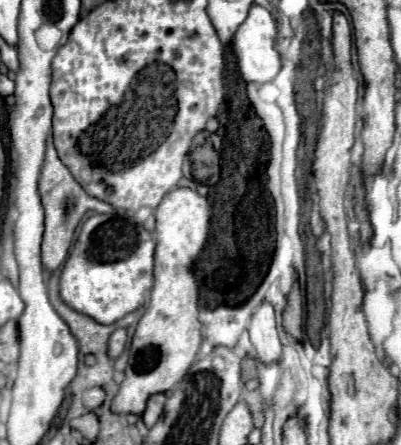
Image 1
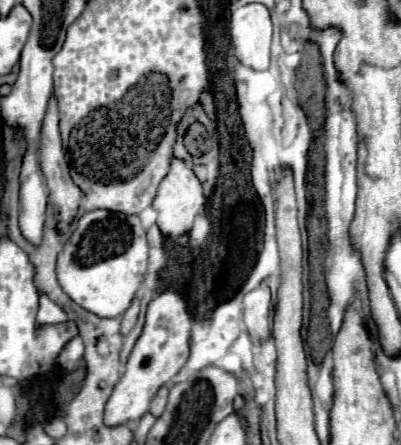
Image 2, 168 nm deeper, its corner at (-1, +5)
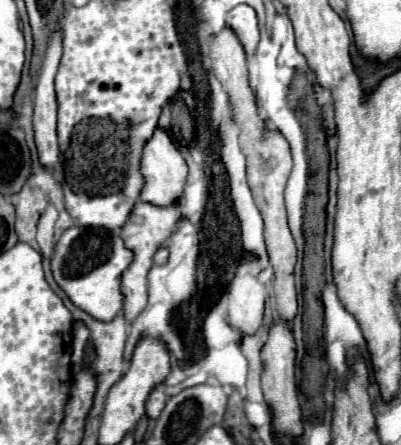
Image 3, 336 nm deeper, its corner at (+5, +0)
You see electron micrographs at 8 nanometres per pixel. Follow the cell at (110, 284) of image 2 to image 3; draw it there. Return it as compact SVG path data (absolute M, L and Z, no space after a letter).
M71 227L55 245L51 271L67 297L85 313L99 321L111 321L123 307L121 273L131 263L133 253L123 245L117 233L99 227Z

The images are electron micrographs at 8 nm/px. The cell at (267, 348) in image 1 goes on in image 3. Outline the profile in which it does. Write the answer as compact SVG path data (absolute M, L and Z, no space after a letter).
M235 275L227 287L229 323L245 335L253 335L263 321L267 289L253 275Z

